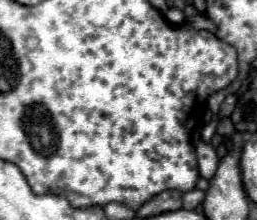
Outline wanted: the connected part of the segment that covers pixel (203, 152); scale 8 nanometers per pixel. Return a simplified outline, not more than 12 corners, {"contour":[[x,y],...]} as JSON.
{"contour":[[197,143],[201,177],[215,177],[219,159],[209,143]]}

